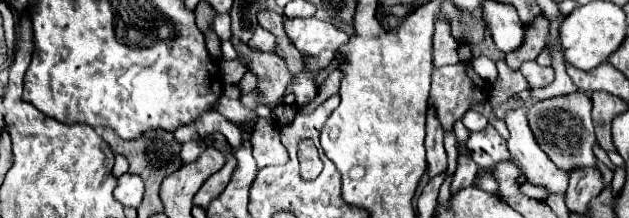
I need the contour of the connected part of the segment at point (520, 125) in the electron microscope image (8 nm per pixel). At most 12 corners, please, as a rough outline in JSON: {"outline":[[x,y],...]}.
{"outline":[[525,114],[505,116],[509,162],[529,184],[565,194],[569,174],[537,146]]}

